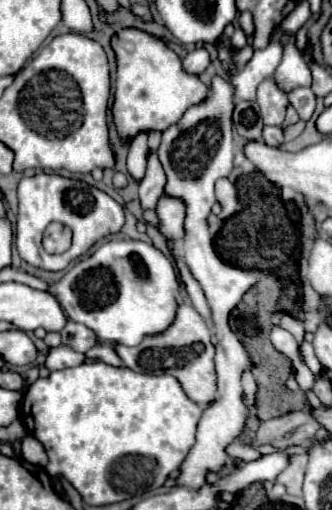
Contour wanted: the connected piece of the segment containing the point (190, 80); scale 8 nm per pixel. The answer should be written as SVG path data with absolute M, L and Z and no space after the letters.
M124 29L112 39L112 47L118 57L114 123L122 137L132 139L138 131L164 131L188 107L208 99L208 87L196 75L188 75L178 55L160 39L138 29Z

